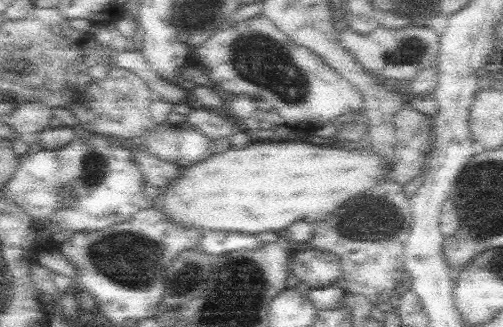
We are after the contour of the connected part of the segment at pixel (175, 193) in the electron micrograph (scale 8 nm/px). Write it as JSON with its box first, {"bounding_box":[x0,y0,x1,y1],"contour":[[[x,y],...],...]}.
{"bounding_box":[155,142,391,235],"contour":[[[269,142],[269,144],[251,144],[244,148],[231,147],[216,150],[211,157],[189,167],[183,167],[181,175],[164,186],[155,207],[162,207],[163,212],[179,226],[199,228],[207,231],[241,232],[257,235],[259,232],[273,231],[283,233],[288,226],[297,221],[325,220],[347,200],[355,199],[365,191],[374,188],[383,177],[389,177],[391,170],[387,162],[373,150],[359,150],[354,144],[345,142]]]}

